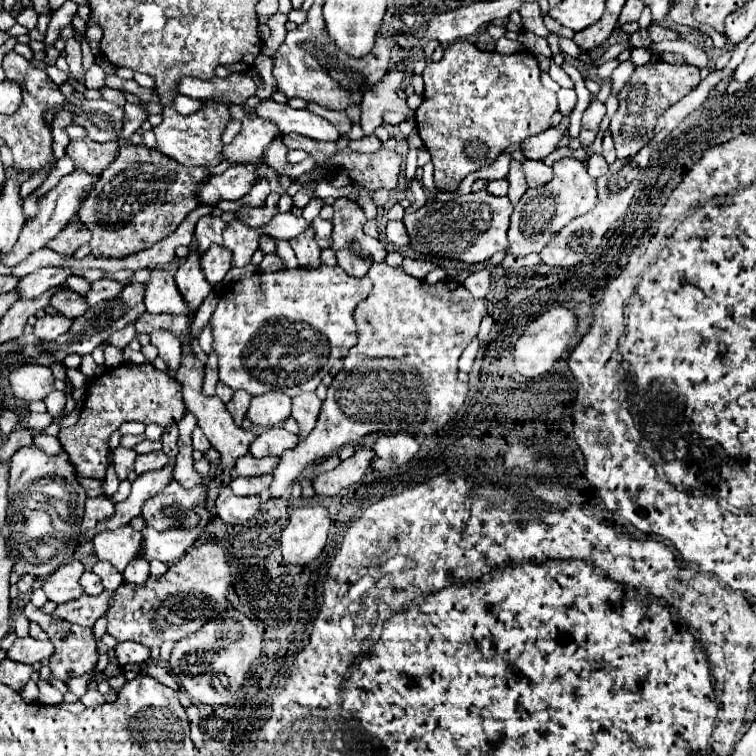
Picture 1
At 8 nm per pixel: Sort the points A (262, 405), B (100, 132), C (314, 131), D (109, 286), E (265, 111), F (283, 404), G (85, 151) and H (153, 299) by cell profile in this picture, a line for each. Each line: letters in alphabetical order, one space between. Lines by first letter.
A F
B
C E
D
G
H

